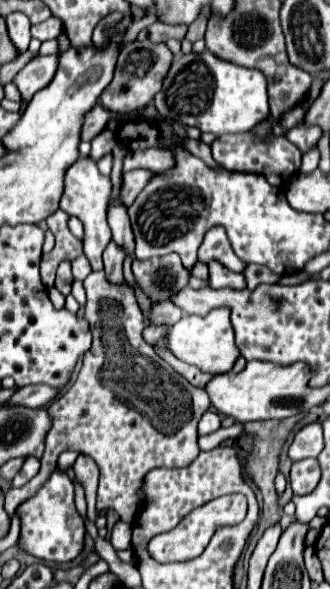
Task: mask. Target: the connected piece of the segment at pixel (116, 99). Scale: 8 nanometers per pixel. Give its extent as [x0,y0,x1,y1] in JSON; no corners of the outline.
[100,40,174,114]

